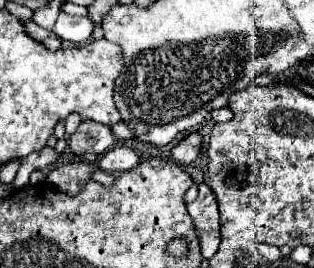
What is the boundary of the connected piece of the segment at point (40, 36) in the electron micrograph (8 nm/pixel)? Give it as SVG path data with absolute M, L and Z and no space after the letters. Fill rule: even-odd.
M29 21L24 24L25 30L29 36L31 36L33 39L37 40L38 42L43 43L47 38L53 37L53 38L59 38L55 33L50 32L40 26L38 26L33 21Z

